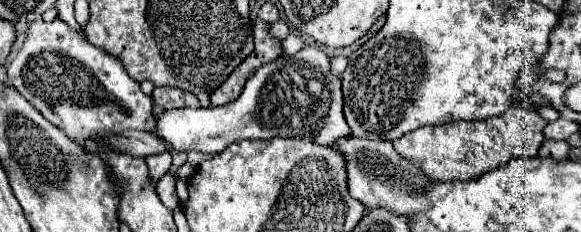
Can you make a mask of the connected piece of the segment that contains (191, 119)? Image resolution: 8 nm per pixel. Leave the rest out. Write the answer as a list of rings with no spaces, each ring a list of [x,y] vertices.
[[[306,45],[294,55],[282,55],[276,61],[264,63],[244,85],[242,95],[222,107],[206,107],[206,109],[172,109],[164,111],[156,117],[156,135],[160,135],[172,151],[202,151],[202,153],[222,153],[228,145],[242,141],[242,139],[274,139],[274,137],[296,137],[308,139],[318,145],[330,145],[332,141],[350,135],[348,123],[342,113],[342,77],[330,71],[330,55],[318,45]]]

